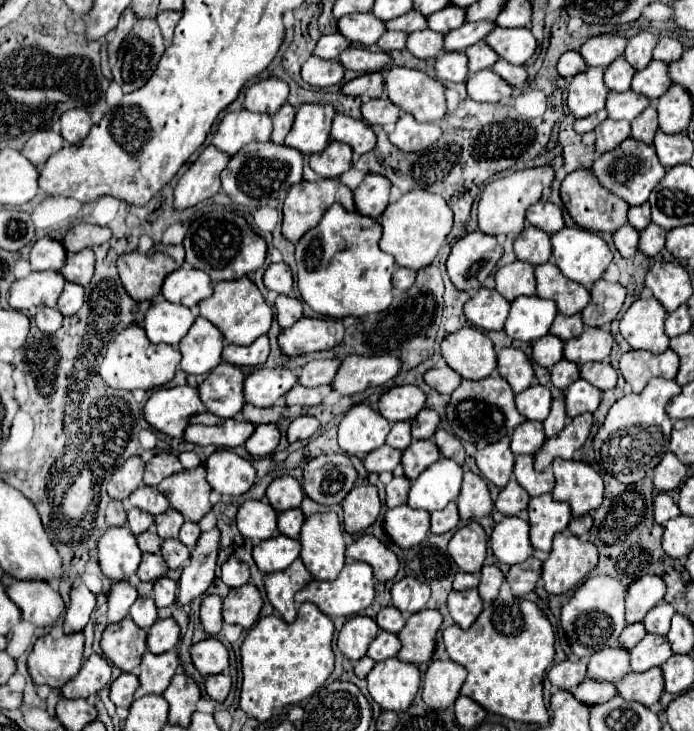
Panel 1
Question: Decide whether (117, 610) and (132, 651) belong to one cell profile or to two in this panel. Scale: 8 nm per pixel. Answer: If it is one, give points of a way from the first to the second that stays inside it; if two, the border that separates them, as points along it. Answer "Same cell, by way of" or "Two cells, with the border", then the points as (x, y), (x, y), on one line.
Two cells, with the border (108, 623), (119, 623), (120, 621), (123, 621), (127, 616), (129, 616)

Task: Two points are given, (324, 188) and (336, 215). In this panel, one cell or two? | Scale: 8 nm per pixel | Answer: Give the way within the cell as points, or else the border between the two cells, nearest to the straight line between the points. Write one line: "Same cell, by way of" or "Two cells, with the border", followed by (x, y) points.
Two cells, with the border (295, 244), (298, 243), (304, 233), (318, 225), (324, 213), (333, 204), (341, 203), (348, 211), (355, 210)

